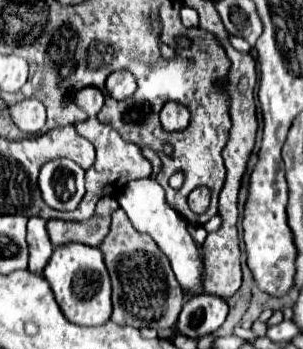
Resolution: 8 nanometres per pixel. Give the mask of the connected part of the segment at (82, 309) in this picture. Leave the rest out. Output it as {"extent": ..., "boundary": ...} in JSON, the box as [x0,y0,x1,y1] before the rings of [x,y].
{"extent":[43,244,111,326],"boundary":[[[85,244],[57,246],[43,270],[63,316],[79,326],[101,326],[111,318],[111,280],[99,248]]]}

